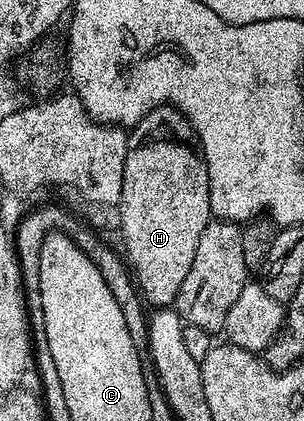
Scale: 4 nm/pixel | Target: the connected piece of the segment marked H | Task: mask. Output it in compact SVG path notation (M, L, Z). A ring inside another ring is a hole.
M170 106L149 110L149 114L145 114L145 118L141 118L141 122L130 129L127 137L123 189L117 205L119 224L123 227L122 251L142 299L148 305L155 304L151 306L174 305L181 290L181 282L185 282L185 274L189 274L193 266L193 254L197 254L201 230L205 230L205 226L213 219L207 164L203 160L202 151L193 143L195 139L195 129L191 123Z

